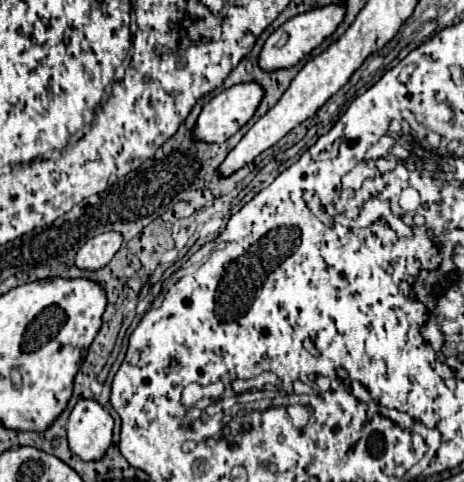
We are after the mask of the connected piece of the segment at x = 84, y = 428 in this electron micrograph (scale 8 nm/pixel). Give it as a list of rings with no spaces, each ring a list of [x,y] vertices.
[[[80,399],[74,405],[66,425],[68,445],[72,453],[84,461],[102,457],[102,453],[112,443],[112,427],[112,415],[96,399]]]

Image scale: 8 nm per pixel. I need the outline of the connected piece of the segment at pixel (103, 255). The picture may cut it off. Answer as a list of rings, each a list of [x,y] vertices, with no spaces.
[[[118,231],[100,233],[100,235],[88,239],[76,253],[76,265],[80,269],[100,269],[114,257],[114,253],[120,249],[122,241],[124,241],[124,237]]]

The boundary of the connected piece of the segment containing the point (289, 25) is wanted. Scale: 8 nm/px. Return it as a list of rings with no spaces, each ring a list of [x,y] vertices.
[[[328,5],[328,7],[320,7],[320,9],[312,9],[306,13],[300,13],[292,19],[288,19],[284,25],[280,25],[264,43],[260,57],[258,57],[258,67],[262,71],[278,71],[278,69],[286,69],[296,65],[298,61],[302,61],[304,57],[308,57],[308,53],[318,47],[328,35],[334,33],[334,29],[342,23],[344,17],[344,9],[342,5]]]

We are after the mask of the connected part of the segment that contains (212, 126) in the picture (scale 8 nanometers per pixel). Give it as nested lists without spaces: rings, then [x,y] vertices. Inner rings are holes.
[[[242,83],[242,85],[234,85],[230,89],[224,89],[222,93],[218,93],[214,99],[210,99],[198,119],[196,125],[192,129],[192,141],[194,143],[224,143],[228,137],[232,137],[252,115],[254,109],[258,107],[258,101],[262,99],[262,87],[254,85],[254,83]]]

